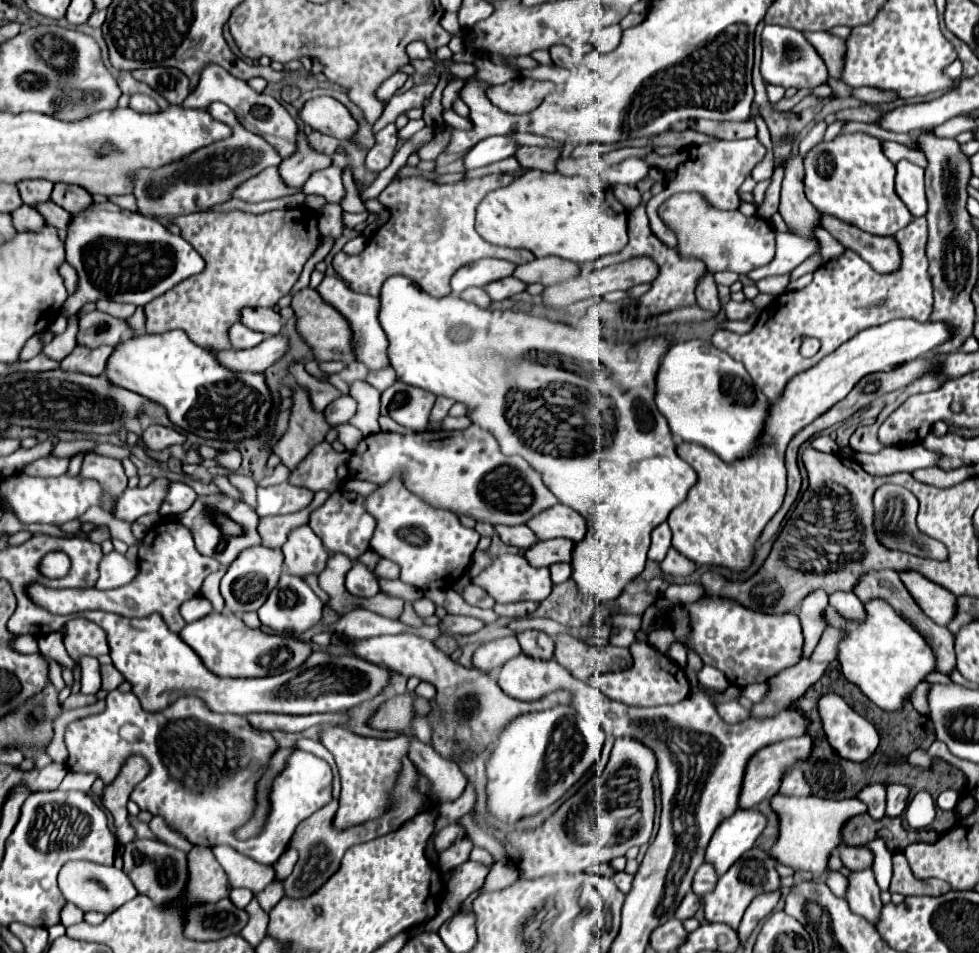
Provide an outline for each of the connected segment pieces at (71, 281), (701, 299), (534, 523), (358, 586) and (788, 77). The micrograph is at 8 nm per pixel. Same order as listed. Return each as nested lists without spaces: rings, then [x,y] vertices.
[[[62,262],[62,264],[60,264],[60,276],[62,276],[64,282],[66,282],[66,290],[72,294],[72,290],[76,290],[76,282],[78,282],[76,270],[74,270],[68,262]]]
[[[710,272],[702,278],[700,286],[696,288],[696,300],[698,300],[698,306],[702,310],[708,310],[712,314],[718,314],[720,312],[720,308],[722,308],[720,306],[720,298],[718,298],[716,282],[714,282],[714,278],[712,278]]]
[[[556,504],[536,514],[536,518],[532,518],[526,526],[530,526],[540,540],[568,538],[572,542],[580,542],[588,532],[586,518],[564,504]]]
[[[354,562],[354,566],[346,574],[346,590],[352,596],[370,598],[380,592],[380,584],[378,584],[378,578],[374,576],[374,572],[366,564]]]
[[[770,24],[762,30],[762,78],[768,84],[778,84],[784,88],[812,88],[828,82],[828,70],[814,46],[804,40],[802,32],[788,26]]]

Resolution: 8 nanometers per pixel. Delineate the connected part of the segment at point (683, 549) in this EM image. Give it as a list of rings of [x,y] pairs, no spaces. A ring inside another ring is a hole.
[[[896,318],[862,330],[856,338],[850,338],[816,366],[788,382],[782,398],[772,402],[774,414],[768,418],[768,428],[764,428],[762,446],[750,458],[726,464],[708,448],[688,442],[678,444],[678,456],[696,470],[698,482],[688,492],[682,506],[678,506],[668,518],[674,534],[672,548],[694,564],[722,566],[734,572],[750,568],[756,554],[756,542],[770,518],[780,510],[786,494],[784,452],[790,438],[824,414],[828,406],[844,398],[866,374],[880,370],[888,372],[910,360],[926,356],[936,346],[946,344],[952,334],[954,330],[948,322],[918,322],[914,318]]]

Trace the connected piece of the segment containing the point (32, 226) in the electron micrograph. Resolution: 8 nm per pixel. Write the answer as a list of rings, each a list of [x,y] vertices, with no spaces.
[[[26,204],[20,206],[20,210],[12,212],[12,222],[18,232],[40,232],[46,226],[46,220],[36,208],[28,208]]]

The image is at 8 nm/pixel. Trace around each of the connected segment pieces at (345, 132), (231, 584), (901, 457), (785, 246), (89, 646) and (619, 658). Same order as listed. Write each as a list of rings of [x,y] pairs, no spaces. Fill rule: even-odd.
[[[320,96],[308,100],[298,112],[302,124],[334,138],[352,138],[356,132],[356,122],[350,112],[330,96]]]
[[[256,546],[252,550],[244,550],[244,554],[240,554],[240,558],[236,558],[236,562],[232,562],[232,566],[228,566],[228,570],[222,578],[220,590],[226,600],[226,608],[234,614],[258,610],[264,604],[264,600],[268,598],[268,594],[272,592],[272,588],[276,586],[280,572],[282,572],[280,550],[268,550],[266,546]]]
[[[922,444],[908,448],[884,448],[878,454],[858,454],[856,462],[870,470],[870,474],[892,474],[892,472],[912,472],[916,468],[936,466],[940,454],[926,450]]]
[[[776,232],[776,256],[770,264],[756,268],[758,280],[766,276],[782,276],[790,274],[796,266],[800,266],[808,256],[818,252],[820,244],[814,240],[804,240],[790,232]]]
[[[72,618],[70,622],[66,622],[64,644],[68,656],[74,658],[74,662],[80,662],[84,656],[98,658],[102,654],[108,654],[104,630],[98,624],[84,618]]]
[[[566,634],[556,636],[554,654],[556,660],[582,682],[588,682],[588,678],[598,672],[618,672],[632,666],[632,654],[628,648],[618,648],[612,644],[598,648]]]

